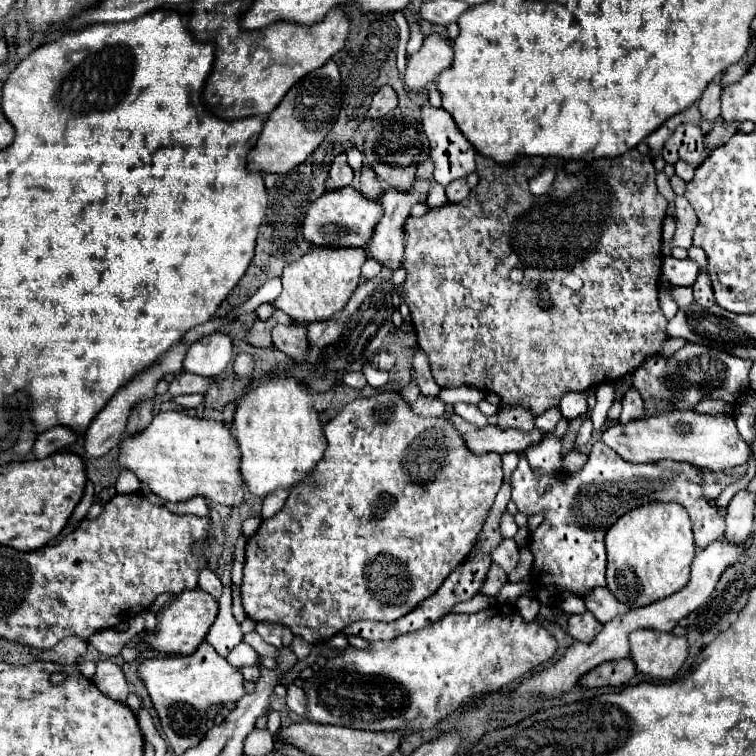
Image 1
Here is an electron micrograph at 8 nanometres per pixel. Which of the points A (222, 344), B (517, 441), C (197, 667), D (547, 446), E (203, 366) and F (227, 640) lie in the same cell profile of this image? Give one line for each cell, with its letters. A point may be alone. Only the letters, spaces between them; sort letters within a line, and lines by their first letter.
A E
B
C
D
F

